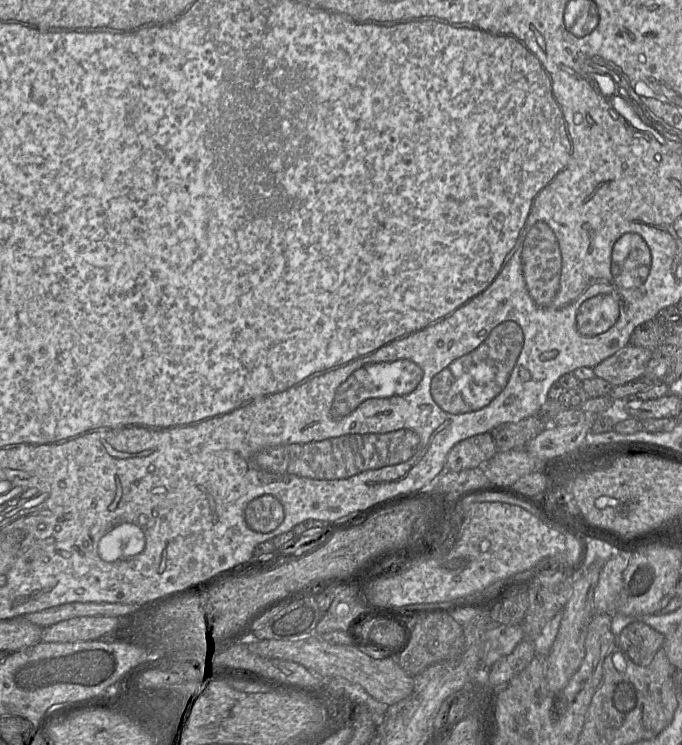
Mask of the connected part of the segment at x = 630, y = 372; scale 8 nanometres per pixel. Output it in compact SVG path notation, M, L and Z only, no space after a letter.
M627 345L593 367L595 376L622 385L644 374L653 349Z

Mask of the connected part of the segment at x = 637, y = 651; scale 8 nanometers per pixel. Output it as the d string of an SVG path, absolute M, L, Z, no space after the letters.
M634 621L627 625L618 637L616 645L638 665L648 665L662 647L665 636L648 624Z

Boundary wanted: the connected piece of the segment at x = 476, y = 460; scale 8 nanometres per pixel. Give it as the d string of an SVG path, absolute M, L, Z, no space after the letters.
M490 432L477 434L458 442L448 453L446 471L461 471L484 466L497 448Z

